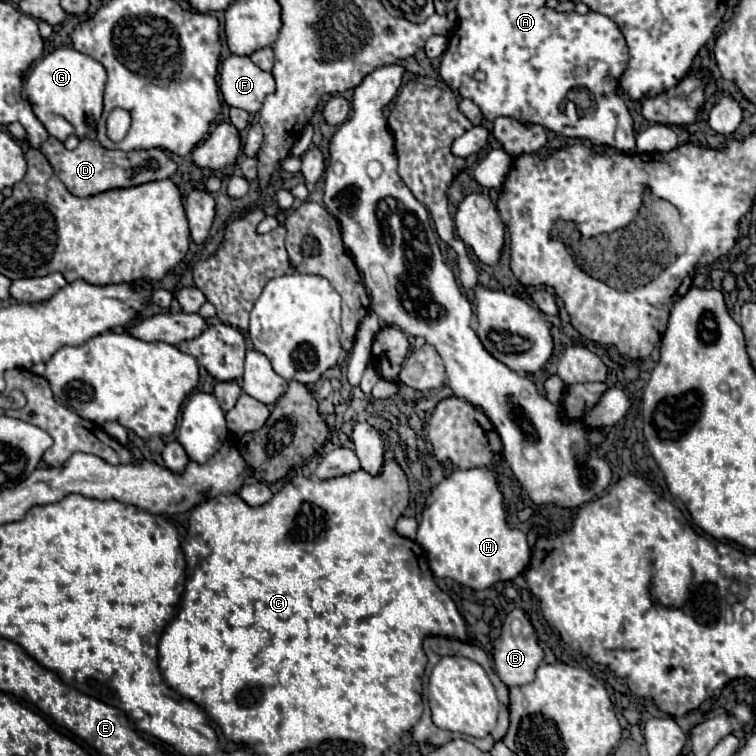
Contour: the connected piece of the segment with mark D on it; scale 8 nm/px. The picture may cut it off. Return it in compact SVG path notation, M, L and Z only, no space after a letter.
M48 137L40 151L46 155L50 165L54 167L54 173L60 177L60 181L66 185L66 189L76 197L90 197L108 189L118 187L134 187L148 181L168 179L176 171L176 163L162 151L162 149L148 149L148 151L110 151L100 145L98 139L84 137L80 145L74 151L68 151L62 141L56 137Z

